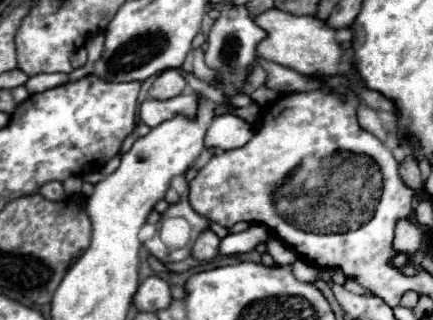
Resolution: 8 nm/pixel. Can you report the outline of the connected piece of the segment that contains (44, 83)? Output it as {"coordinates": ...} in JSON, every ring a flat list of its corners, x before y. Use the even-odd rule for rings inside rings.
{"coordinates":[[40,73,40,75,34,75,34,77,28,79,26,89,30,93,42,93,46,89,64,85,66,81,68,81,68,75,66,73]]}

